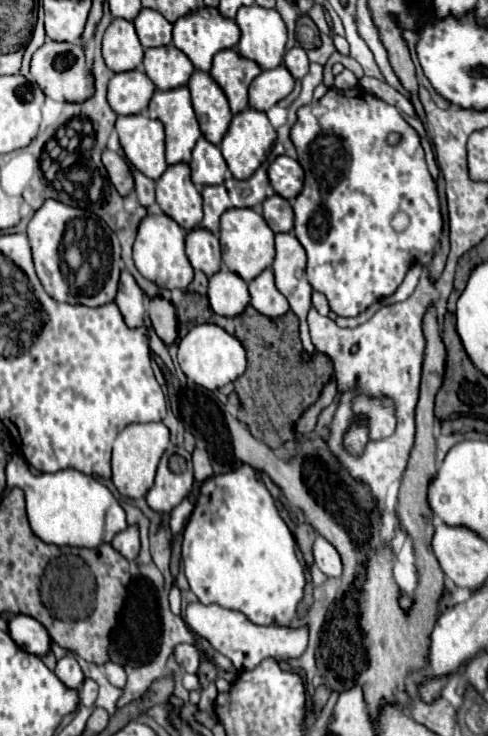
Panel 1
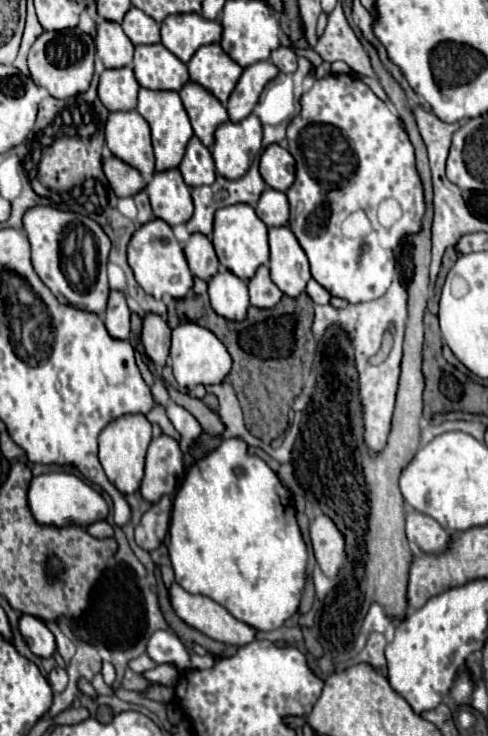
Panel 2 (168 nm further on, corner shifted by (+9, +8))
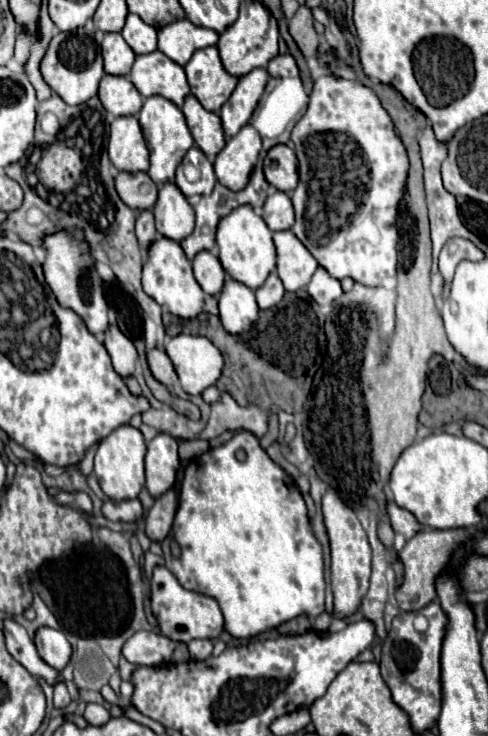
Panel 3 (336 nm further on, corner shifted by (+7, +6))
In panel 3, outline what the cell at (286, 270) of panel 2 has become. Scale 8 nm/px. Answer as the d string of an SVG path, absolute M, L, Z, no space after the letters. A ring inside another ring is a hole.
M292 230L274 232L274 244L278 252L278 274L284 282L284 288L290 292L304 288L318 268L316 258Z

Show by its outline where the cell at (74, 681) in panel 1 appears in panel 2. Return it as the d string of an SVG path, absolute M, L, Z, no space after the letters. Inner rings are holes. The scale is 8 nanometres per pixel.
M60 666L52 668L50 674L48 674L48 682L50 682L50 686L52 686L52 690L54 690L56 694L62 694L64 688L66 688L66 684L68 684L66 668L60 668Z

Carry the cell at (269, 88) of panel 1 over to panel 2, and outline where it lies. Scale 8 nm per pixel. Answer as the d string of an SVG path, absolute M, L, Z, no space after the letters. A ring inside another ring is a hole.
M270 60L256 62L252 66L244 68L244 72L242 72L242 76L240 76L228 104L226 104L228 116L230 116L232 122L238 122L242 118L246 118L254 110L264 86L270 80L274 80L278 76L278 72L280 70Z

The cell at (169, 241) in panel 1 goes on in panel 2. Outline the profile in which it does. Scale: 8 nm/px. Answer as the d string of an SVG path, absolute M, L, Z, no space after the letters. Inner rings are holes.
M160 218L142 224L134 232L128 244L128 264L136 276L136 282L154 298L162 298L164 294L170 294L172 298L184 298L192 290L192 274L182 248L174 238L172 228Z

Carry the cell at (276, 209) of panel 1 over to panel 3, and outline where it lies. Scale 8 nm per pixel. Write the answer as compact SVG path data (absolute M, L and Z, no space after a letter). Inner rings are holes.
M280 190L270 194L264 204L262 218L268 224L268 228L274 232L276 230L290 230L294 224L294 208L292 208L290 196Z

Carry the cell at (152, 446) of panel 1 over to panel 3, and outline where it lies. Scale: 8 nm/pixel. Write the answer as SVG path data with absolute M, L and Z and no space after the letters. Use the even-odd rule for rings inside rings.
M128 424L116 428L100 442L94 458L94 474L98 478L102 492L110 500L128 500L140 494L144 486L144 454L146 454L146 444L142 432Z

